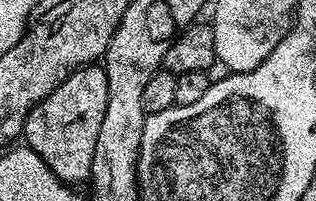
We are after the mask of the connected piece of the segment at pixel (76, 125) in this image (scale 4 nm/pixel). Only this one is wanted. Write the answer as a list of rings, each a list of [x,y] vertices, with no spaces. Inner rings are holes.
[[[98,64],[83,66],[31,108],[24,131],[25,145],[41,156],[62,183],[85,183],[92,172],[92,156],[96,156],[96,136],[100,136],[100,124],[104,124],[104,108],[108,108],[106,71]]]

